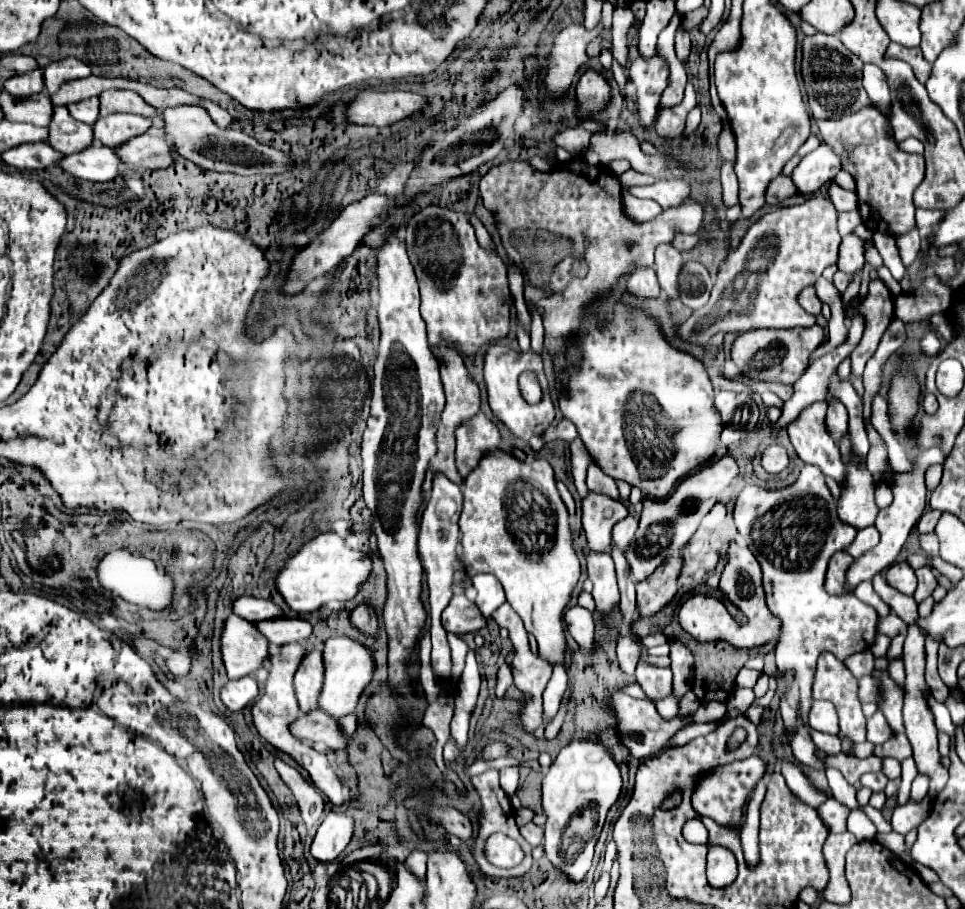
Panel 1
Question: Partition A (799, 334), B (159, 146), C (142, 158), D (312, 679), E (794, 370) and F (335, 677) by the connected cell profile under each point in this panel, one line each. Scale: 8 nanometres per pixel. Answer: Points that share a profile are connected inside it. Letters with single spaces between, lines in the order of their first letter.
A E
B C
D
F

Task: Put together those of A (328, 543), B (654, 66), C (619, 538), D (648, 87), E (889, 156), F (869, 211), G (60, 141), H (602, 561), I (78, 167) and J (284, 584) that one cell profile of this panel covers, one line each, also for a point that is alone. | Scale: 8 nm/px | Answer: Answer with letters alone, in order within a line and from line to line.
A J
B D
C
E F
G
H
I

